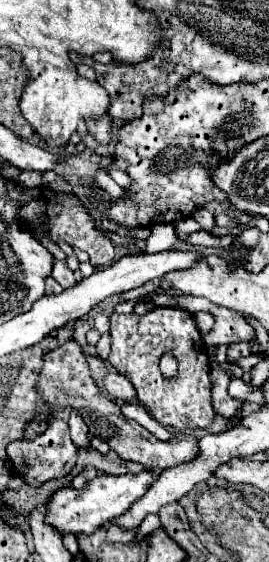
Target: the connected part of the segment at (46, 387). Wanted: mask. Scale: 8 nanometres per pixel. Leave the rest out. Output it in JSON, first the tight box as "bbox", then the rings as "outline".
{"bbox":[38,339,200,471],"outline":[[[74,339],[66,341],[58,349],[54,349],[52,353],[44,355],[44,367],[42,367],[42,373],[40,373],[38,389],[40,389],[42,397],[46,401],[50,401],[52,411],[56,407],[78,409],[80,415],[84,417],[90,433],[104,439],[110,445],[110,449],[116,451],[122,459],[136,461],[136,463],[144,465],[146,469],[162,471],[162,469],[168,469],[168,467],[176,467],[176,465],[192,461],[192,457],[196,457],[196,453],[200,451],[198,439],[194,435],[176,435],[170,441],[160,441],[148,429],[138,425],[136,421],[126,419],[122,415],[120,407],[92,381],[88,365],[84,361],[84,353]]]}

